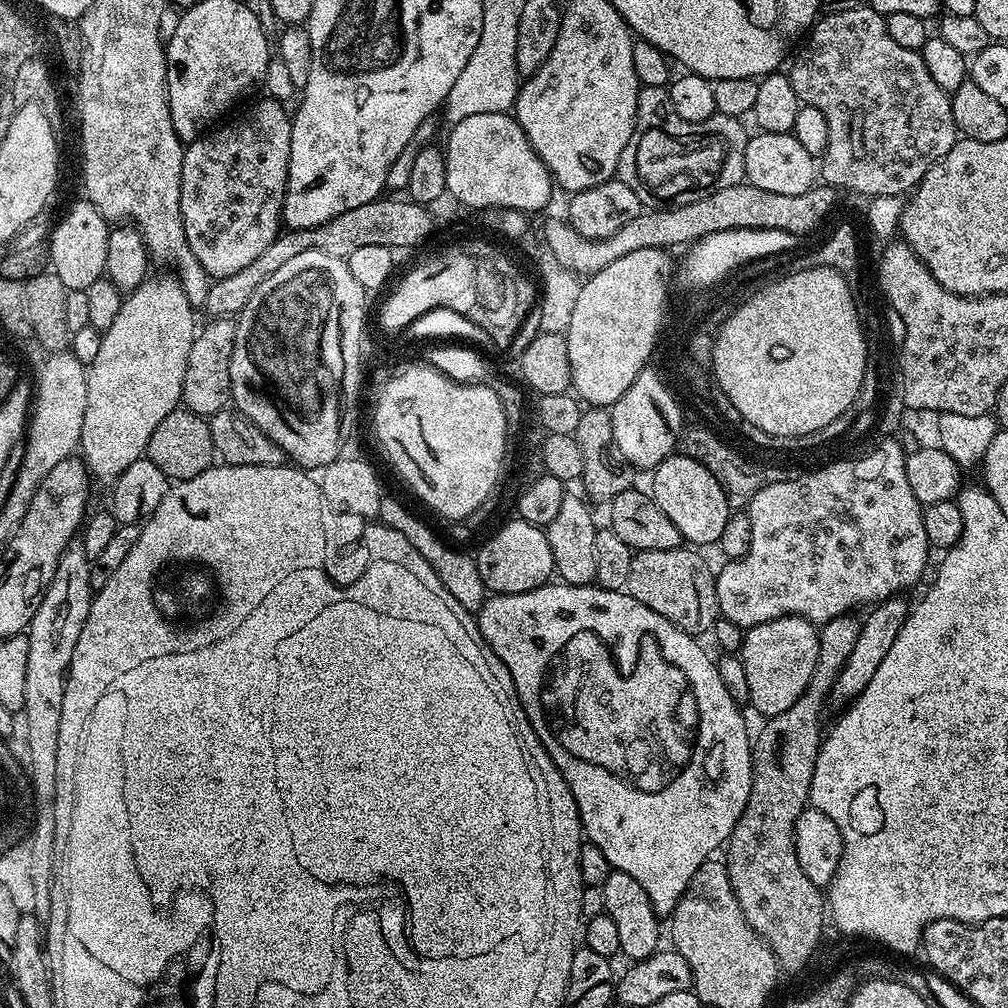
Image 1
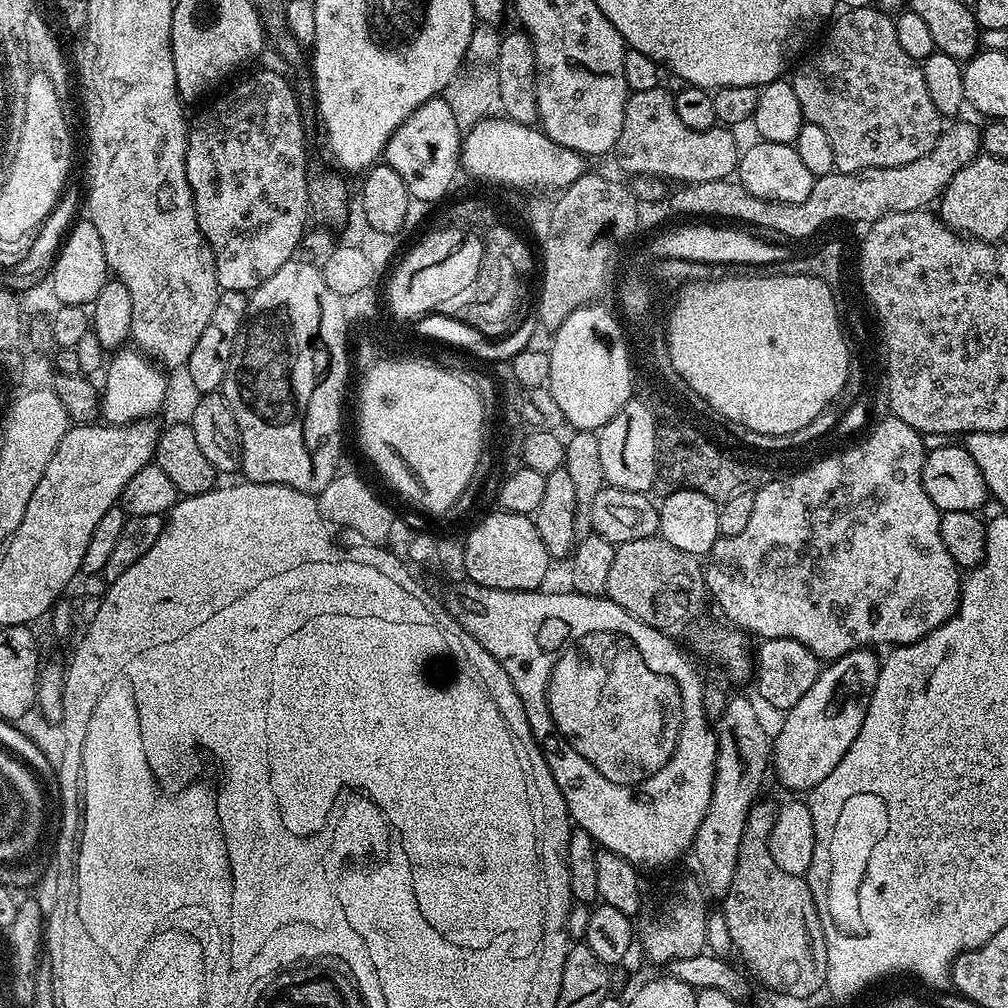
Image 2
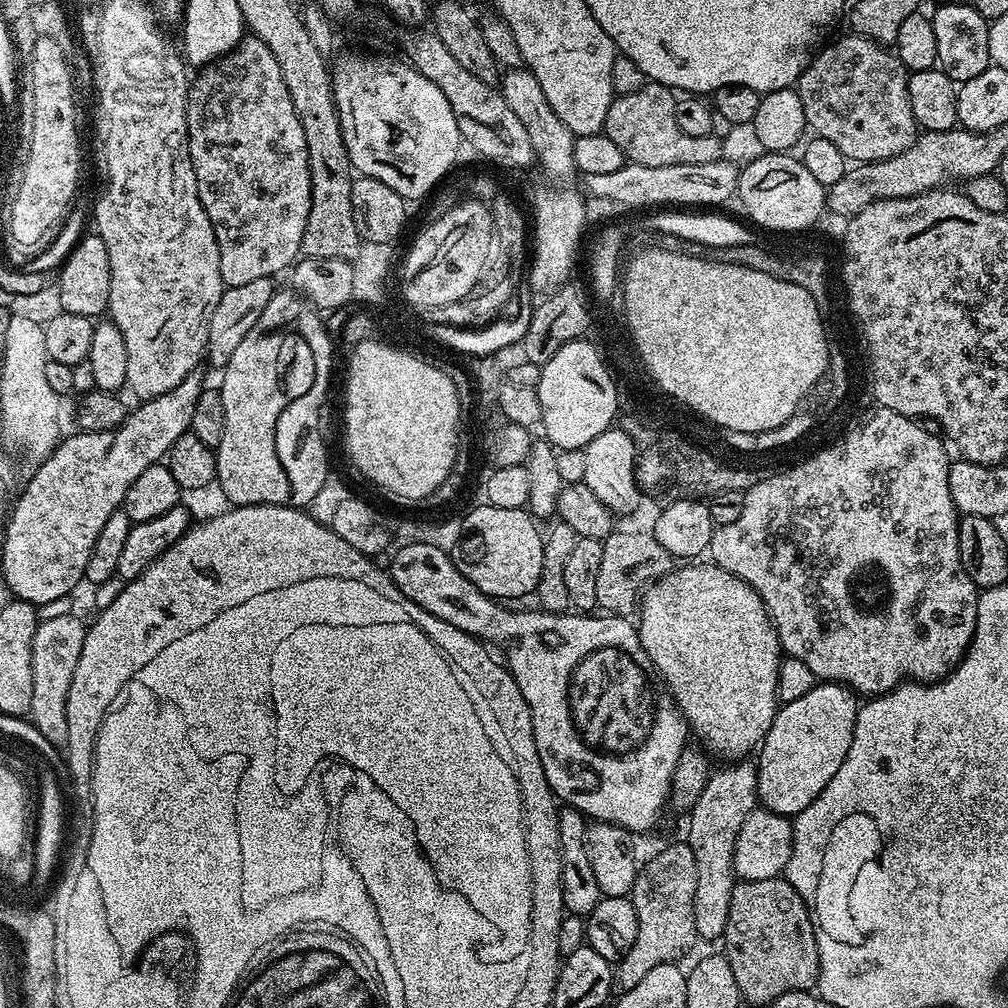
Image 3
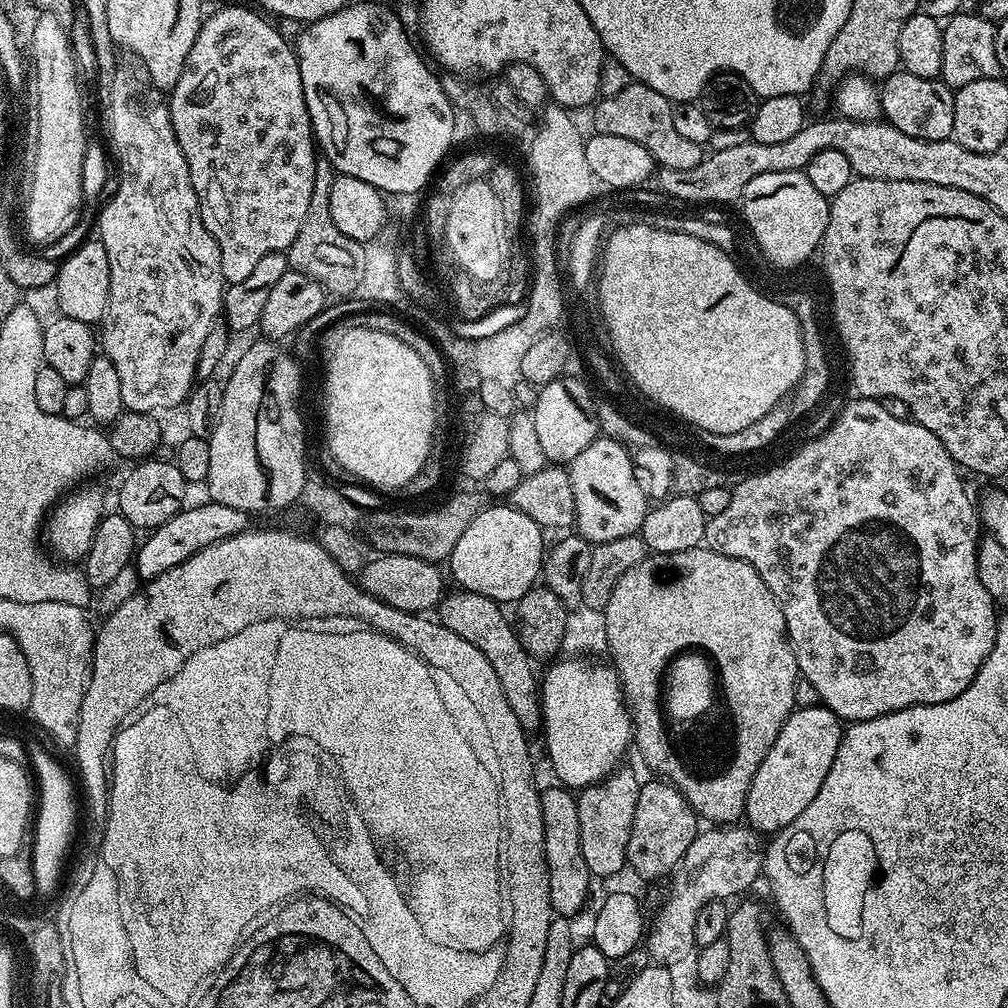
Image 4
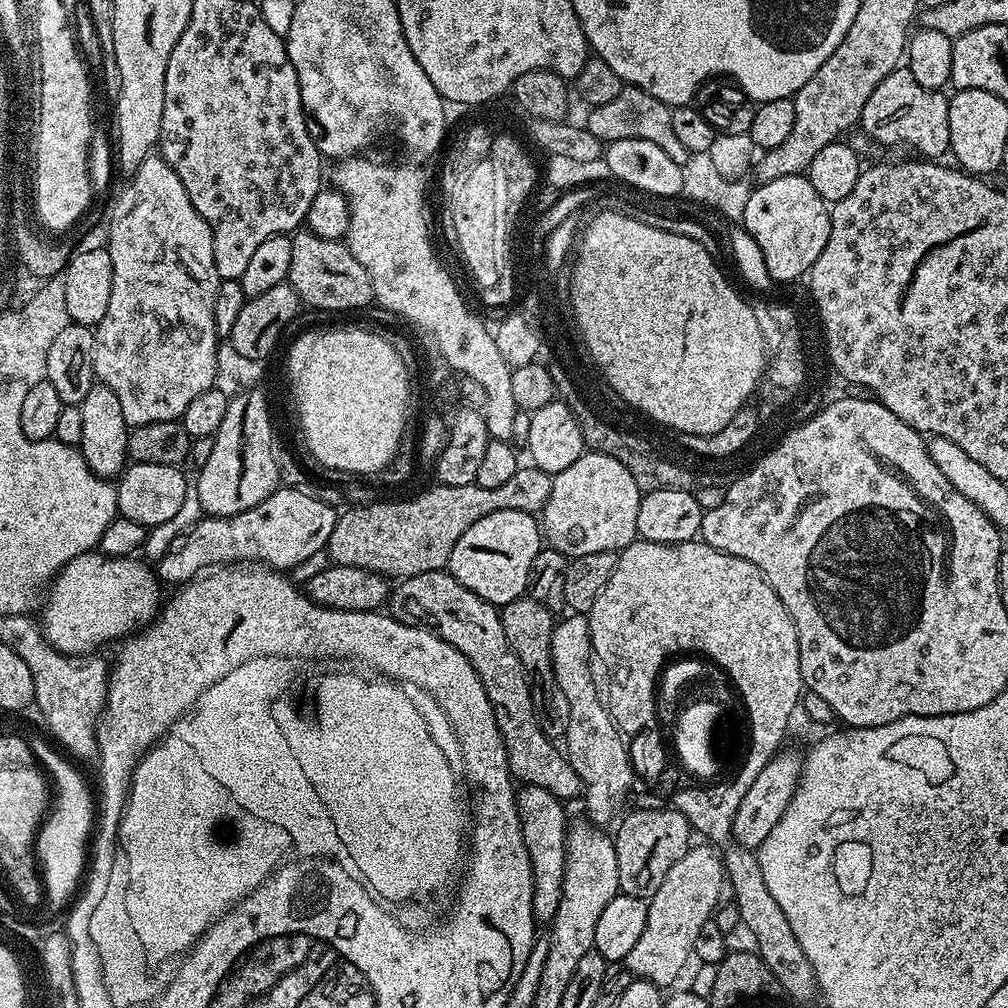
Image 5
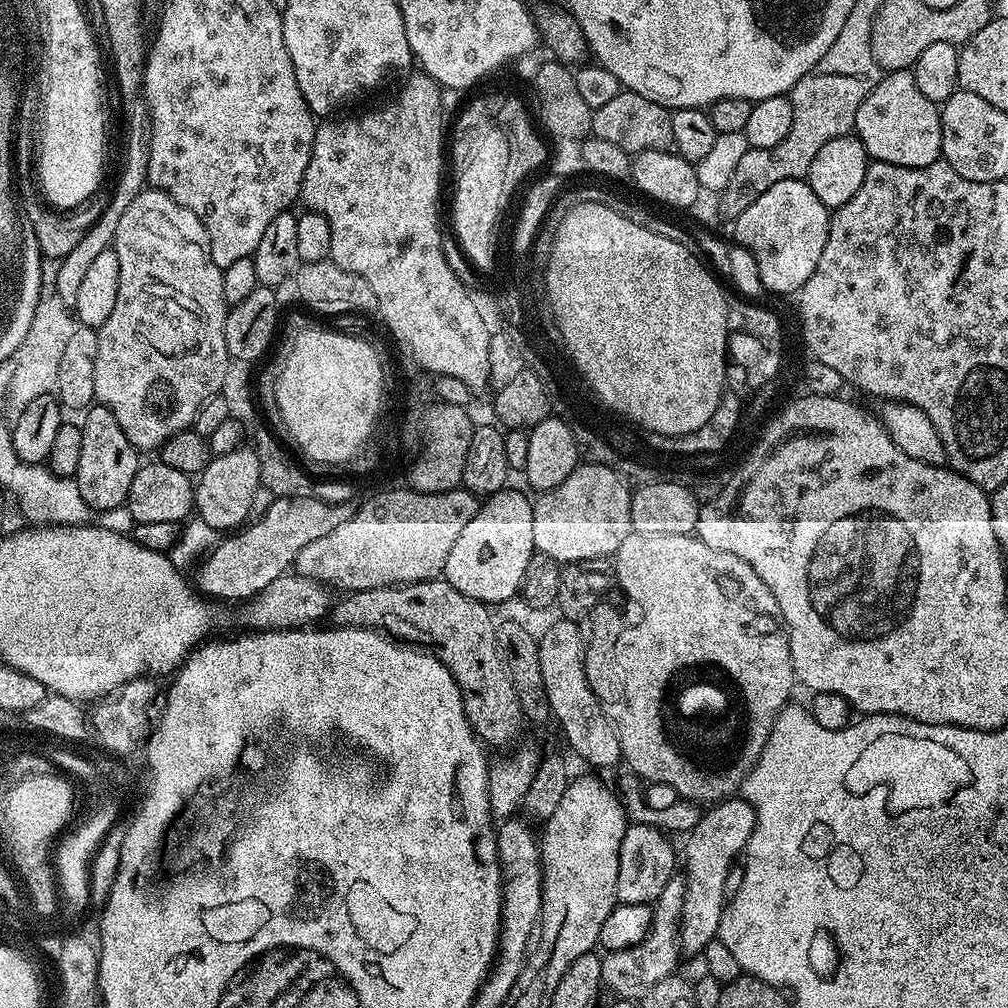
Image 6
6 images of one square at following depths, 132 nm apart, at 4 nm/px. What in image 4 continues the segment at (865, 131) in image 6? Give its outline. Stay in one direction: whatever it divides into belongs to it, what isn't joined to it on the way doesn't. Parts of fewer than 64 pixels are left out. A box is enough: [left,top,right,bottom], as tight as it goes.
[879,70,954,140]

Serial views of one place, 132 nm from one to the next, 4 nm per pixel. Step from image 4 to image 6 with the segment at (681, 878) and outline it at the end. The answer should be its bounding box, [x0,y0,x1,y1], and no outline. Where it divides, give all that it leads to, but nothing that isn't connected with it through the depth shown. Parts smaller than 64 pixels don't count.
[600,878,684,998]

